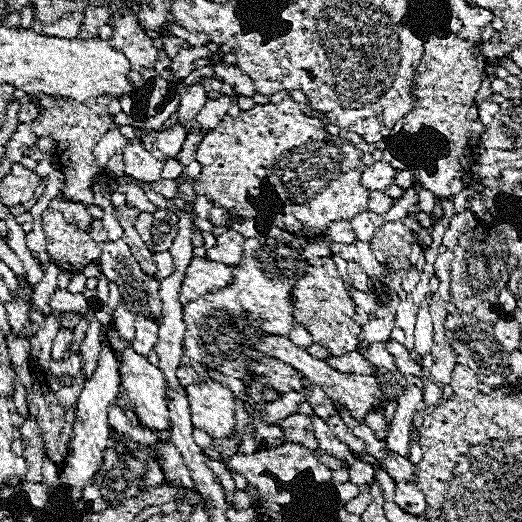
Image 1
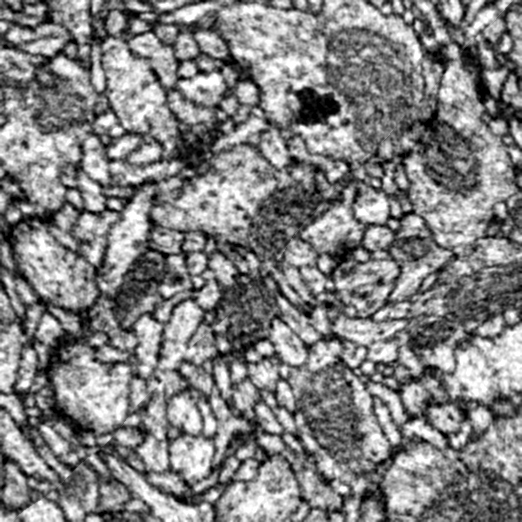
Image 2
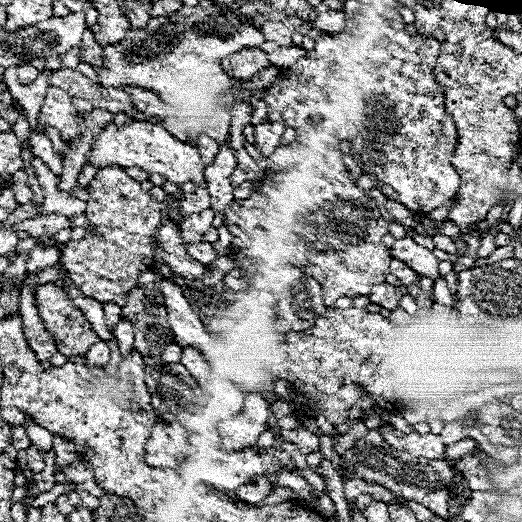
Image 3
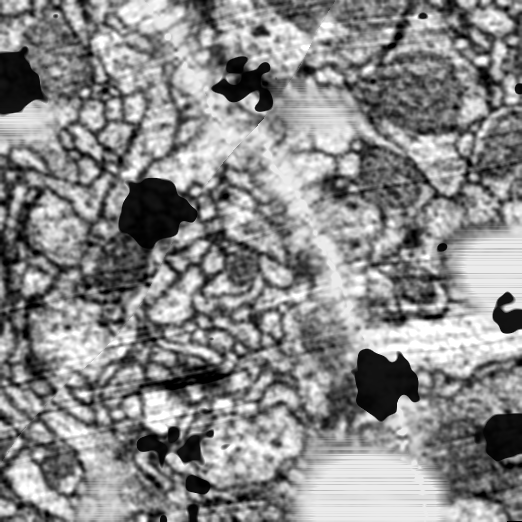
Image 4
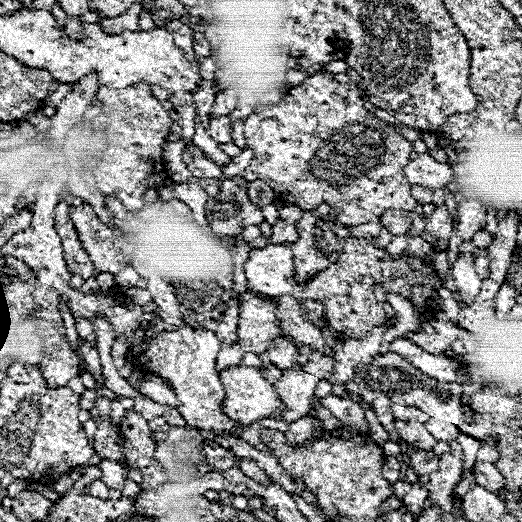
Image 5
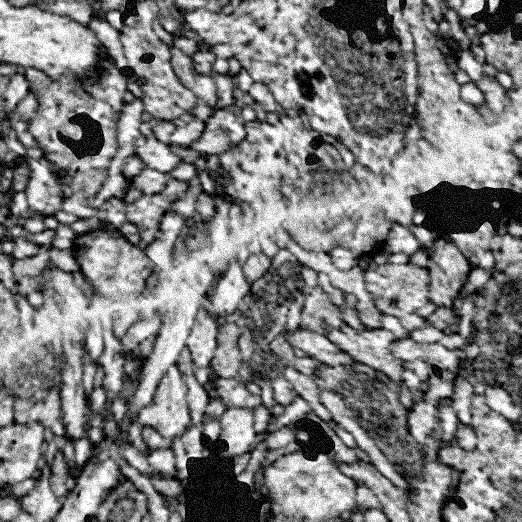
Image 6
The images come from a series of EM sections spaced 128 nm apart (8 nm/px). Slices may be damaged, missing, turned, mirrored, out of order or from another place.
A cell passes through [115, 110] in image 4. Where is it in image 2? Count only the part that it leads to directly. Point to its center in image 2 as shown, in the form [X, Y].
[120, 148]

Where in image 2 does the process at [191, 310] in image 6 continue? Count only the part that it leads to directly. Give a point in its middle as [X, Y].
[128, 239]

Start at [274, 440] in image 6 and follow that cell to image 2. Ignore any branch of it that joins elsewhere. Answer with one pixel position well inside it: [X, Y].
[232, 465]

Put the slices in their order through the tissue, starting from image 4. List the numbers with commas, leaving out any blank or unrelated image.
4, 2, 6, 1, 5, 3

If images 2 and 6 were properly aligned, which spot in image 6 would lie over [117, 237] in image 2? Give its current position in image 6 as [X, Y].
[165, 210]

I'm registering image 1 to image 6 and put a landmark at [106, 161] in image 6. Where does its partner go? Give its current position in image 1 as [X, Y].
[93, 161]

